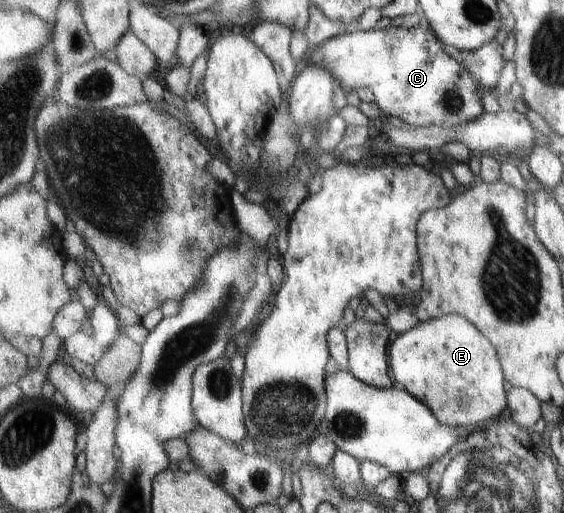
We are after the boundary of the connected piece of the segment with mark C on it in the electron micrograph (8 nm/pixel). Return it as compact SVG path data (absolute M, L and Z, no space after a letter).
M393 25L387 26L383 30L354 30L353 32L345 32L342 35L336 36L327 42L324 42L320 47L317 46L314 48L310 60L306 66L309 66L311 62L315 65L322 65L325 67L337 80L337 84L340 84L345 91L356 91L357 89L367 87L370 88L374 95L376 96L376 103L379 108L381 108L385 114L392 117L397 117L403 120L406 124L413 125L416 127L447 127L448 129L456 129L460 126L468 125L473 121L476 121L483 113L486 112L482 102L484 96L479 96L479 88L475 84L475 80L471 78L471 74L467 72L463 65L459 64L455 57L447 53L447 50L444 48L442 40L436 35L432 30L427 30L426 28L403 28L403 27L394 27Z

